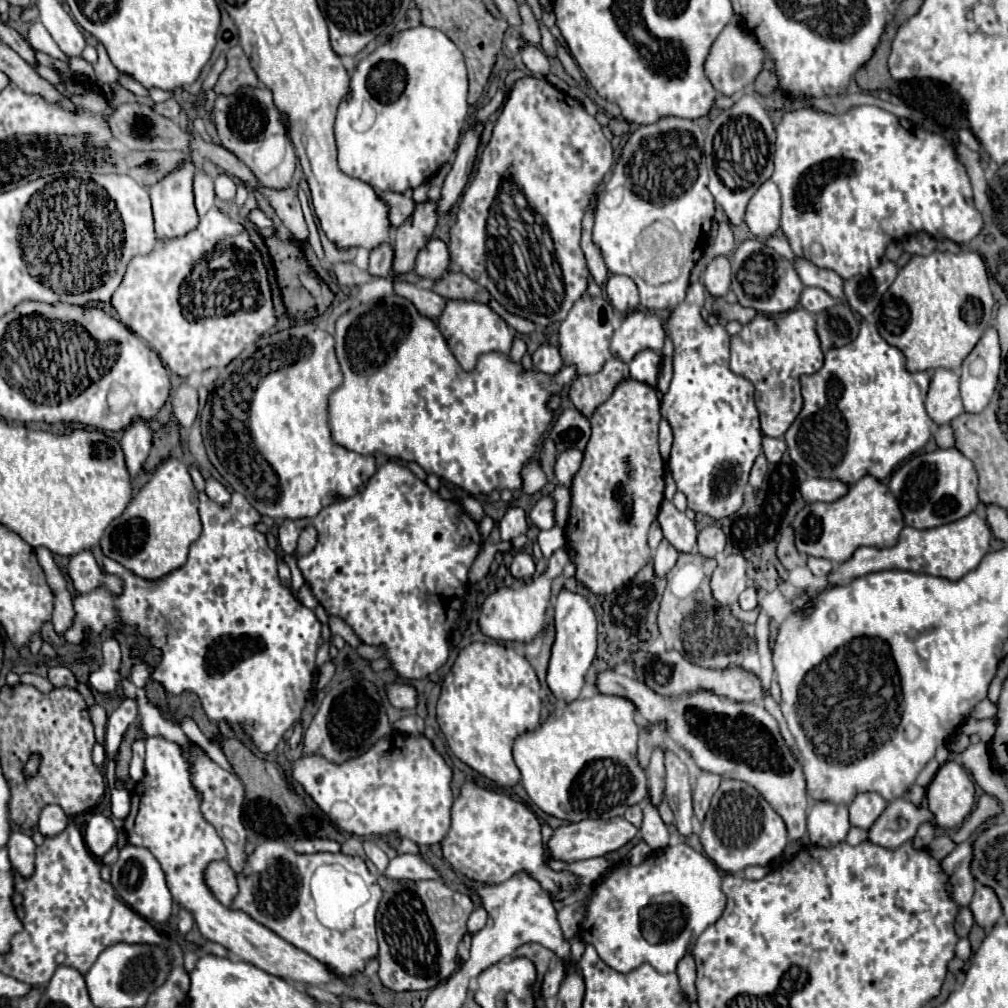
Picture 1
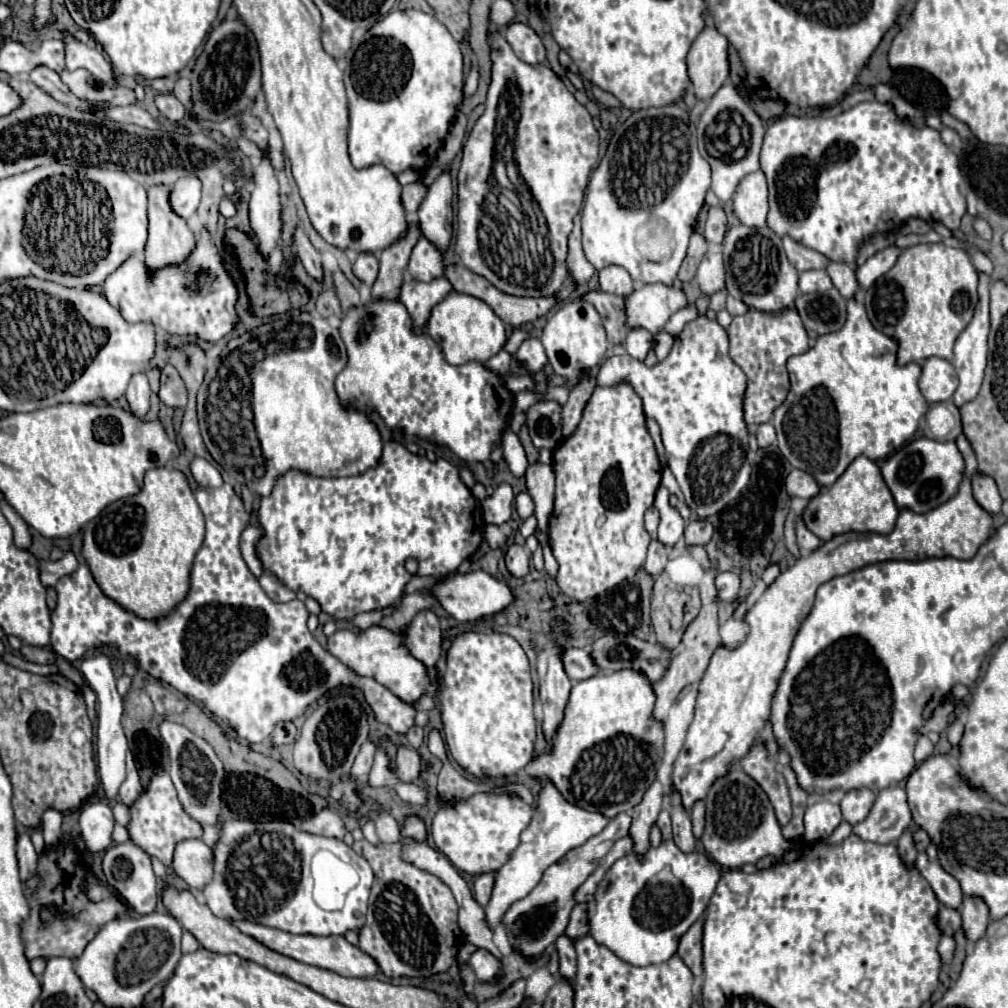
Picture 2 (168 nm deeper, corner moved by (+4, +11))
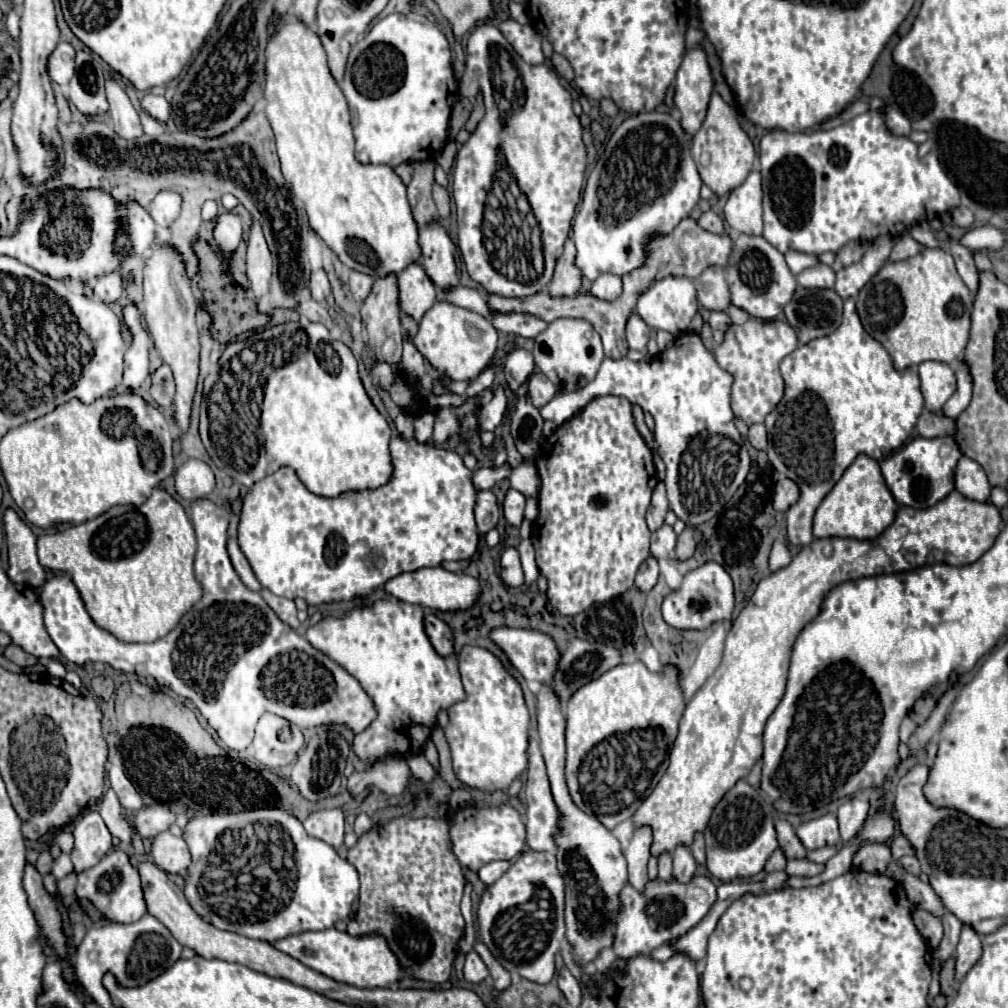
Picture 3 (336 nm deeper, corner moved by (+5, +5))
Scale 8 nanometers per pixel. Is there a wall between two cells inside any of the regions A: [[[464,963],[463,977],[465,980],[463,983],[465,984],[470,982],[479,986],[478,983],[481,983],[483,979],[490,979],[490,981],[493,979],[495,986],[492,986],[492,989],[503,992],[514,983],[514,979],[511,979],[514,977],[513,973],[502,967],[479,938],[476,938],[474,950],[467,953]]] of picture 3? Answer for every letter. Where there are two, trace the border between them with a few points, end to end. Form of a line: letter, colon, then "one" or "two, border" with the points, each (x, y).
A: two, border (474, 949), (488, 970), (489, 978)

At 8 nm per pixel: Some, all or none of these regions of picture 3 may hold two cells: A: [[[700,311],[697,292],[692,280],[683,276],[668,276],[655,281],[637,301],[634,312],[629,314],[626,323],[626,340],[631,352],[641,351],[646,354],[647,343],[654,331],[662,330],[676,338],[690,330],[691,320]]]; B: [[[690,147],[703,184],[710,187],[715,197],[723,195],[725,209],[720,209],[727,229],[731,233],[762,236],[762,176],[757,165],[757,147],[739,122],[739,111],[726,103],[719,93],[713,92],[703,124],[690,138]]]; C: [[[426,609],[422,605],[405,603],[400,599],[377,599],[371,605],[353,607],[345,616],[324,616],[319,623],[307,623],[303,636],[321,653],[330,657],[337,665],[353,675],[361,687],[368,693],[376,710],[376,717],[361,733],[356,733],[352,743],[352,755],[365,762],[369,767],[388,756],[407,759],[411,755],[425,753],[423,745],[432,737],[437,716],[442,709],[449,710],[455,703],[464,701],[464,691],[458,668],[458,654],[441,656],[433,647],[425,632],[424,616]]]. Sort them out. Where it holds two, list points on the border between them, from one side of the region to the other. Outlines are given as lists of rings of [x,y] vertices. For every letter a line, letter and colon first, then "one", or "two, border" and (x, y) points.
A: two, border (634, 312), (644, 321), (653, 331)
B: two, border (755, 163), (748, 175), (724, 197)
C: one

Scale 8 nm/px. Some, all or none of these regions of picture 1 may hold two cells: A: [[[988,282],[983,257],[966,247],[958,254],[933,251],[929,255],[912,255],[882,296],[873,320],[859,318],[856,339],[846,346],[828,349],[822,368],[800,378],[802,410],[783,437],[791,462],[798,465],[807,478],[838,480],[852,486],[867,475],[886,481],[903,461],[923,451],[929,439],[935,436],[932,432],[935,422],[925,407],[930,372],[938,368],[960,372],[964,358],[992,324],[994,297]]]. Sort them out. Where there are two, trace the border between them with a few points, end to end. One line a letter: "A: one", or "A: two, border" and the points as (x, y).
A: two, border (873, 319), (877, 331), (903, 353), (904, 365), (910, 371), (929, 372)

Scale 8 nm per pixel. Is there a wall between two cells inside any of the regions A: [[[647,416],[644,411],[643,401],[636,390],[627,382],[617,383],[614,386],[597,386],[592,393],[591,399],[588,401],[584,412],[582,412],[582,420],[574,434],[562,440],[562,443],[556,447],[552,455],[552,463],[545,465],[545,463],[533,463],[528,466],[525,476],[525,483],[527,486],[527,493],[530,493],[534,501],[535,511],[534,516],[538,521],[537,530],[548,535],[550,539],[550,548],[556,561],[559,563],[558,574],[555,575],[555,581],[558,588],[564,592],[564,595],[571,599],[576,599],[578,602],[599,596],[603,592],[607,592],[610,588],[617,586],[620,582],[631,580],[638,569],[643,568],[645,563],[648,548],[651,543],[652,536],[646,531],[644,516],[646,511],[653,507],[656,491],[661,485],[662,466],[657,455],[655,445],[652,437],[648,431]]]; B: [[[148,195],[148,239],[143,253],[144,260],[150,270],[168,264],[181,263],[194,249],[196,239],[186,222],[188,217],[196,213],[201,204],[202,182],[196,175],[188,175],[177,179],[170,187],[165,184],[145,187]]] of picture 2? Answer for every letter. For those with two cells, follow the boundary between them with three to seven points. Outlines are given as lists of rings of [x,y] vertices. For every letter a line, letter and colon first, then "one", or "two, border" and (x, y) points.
A: two, border (551, 464), (554, 472), (554, 498), (553, 510), (548, 519), (548, 534)
B: two, border (170, 195), (169, 204), (185, 219)

